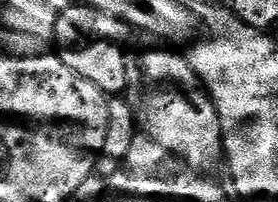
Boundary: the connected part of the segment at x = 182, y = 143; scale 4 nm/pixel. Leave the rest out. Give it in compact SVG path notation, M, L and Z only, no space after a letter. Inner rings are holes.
M146 45L143 49L131 52L126 59L126 92L125 100L130 102L134 118L138 120L139 130L145 136L150 137L164 151L176 155L189 169L199 171L214 171L224 157L222 148L222 128L214 101L210 98L201 79L194 74L192 67L186 61L181 52L170 47L158 45Z

